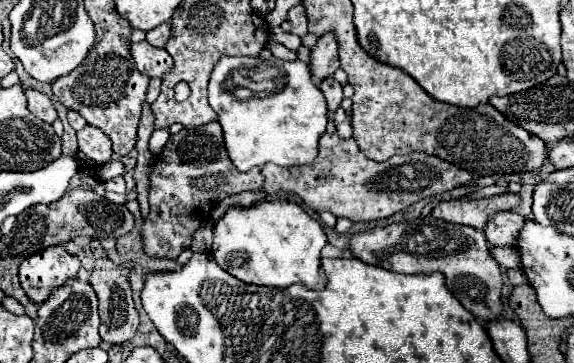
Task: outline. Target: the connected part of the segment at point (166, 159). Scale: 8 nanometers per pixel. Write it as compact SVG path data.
M209 122L201 128L183 128L173 134L163 152L153 160L149 180L151 212L141 226L141 234L145 240L145 252L157 258L177 258L189 248L203 218L209 216L211 208L223 198L263 188L263 174L259 168L251 168L249 172L237 172L237 168L233 168L217 122Z

